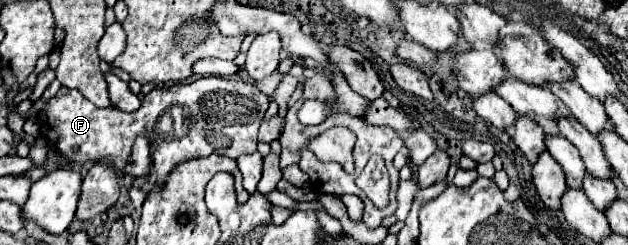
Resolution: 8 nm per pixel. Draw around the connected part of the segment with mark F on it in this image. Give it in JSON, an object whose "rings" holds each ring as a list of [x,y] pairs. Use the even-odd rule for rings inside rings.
{"rings":[[[199,78],[191,84],[175,84],[169,88],[155,88],[143,98],[137,112],[123,112],[117,106],[99,108],[93,106],[79,90],[61,88],[43,110],[37,114],[41,136],[49,140],[61,154],[77,164],[97,160],[123,172],[137,134],[143,134],[151,142],[153,168],[149,180],[133,178],[133,184],[145,192],[159,190],[167,174],[179,162],[209,156],[213,152],[239,158],[257,150],[257,130],[269,108],[269,98],[261,94],[253,84],[237,82],[229,78]],[[215,120],[227,124],[215,124]]]}

